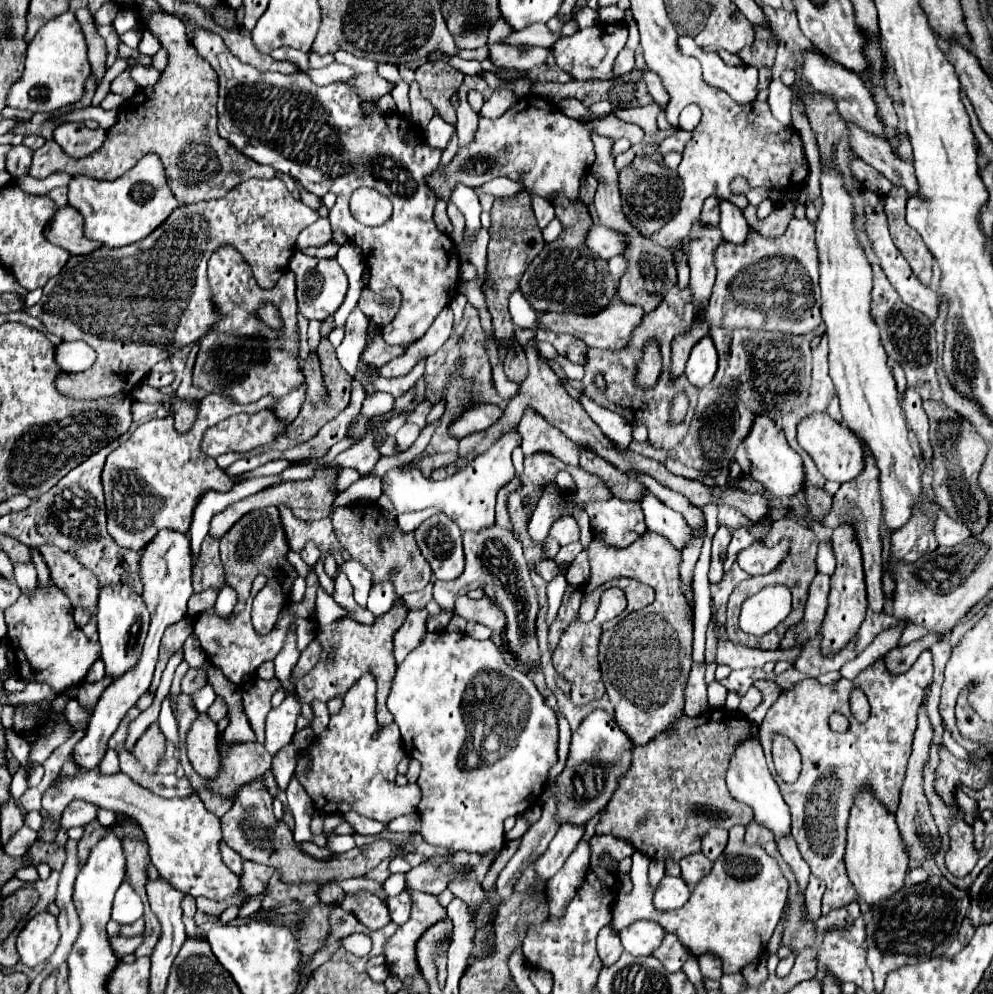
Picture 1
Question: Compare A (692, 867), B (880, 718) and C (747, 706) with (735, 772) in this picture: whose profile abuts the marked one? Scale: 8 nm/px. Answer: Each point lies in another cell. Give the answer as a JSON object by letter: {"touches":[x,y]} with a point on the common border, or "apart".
{"A":"apart","B":{"touches":[777,784]},"C":"apart"}

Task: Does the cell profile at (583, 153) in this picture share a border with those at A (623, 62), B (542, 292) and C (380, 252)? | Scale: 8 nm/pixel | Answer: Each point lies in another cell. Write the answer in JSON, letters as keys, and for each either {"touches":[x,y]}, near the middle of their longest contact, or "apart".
{"A":"apart","B":{"touches":[563,194]},"C":{"touches":[426,183]}}

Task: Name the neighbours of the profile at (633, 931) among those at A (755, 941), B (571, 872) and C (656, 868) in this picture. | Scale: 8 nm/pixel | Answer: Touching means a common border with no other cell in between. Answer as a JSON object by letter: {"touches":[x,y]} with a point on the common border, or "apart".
{"A":{"touches":[646,920]},"B":"apart","C":"apart"}

